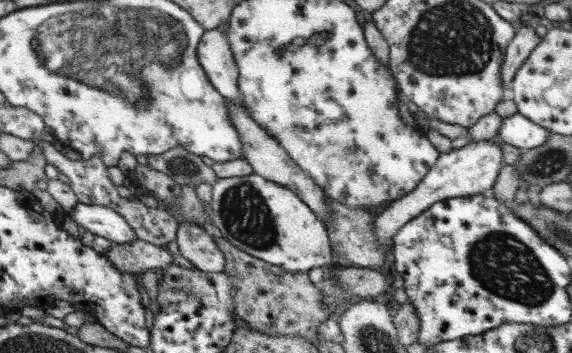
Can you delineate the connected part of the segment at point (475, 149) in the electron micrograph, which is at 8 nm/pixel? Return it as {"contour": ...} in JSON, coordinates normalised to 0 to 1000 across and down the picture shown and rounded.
{"contour":[[[858,394],[825,402],[809,419],[780,431],[780,436],[767,436],[764,456],[731,518],[731,527],[720,544],[713,544],[703,561],[691,567],[654,620],[652,654],[659,686],[666,697],[680,697],[677,714],[684,714],[691,697],[691,669],[694,669],[696,654],[715,623],[752,589],[759,575],[802,555],[857,550],[867,504],[871,504],[871,490],[883,467],[878,456],[878,439],[872,408],[858,402]]]}

